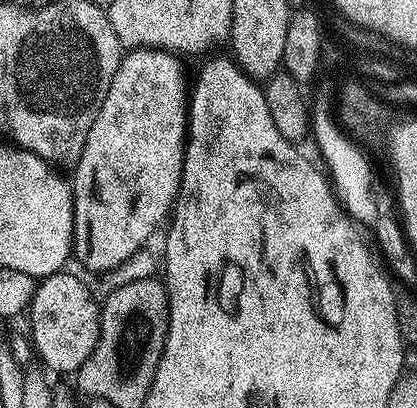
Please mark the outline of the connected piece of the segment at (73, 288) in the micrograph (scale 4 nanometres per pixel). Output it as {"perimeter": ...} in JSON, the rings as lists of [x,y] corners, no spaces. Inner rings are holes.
{"perimeter":[[[70,271],[53,273],[37,282],[37,290],[29,303],[28,336],[34,354],[46,365],[44,368],[62,369],[69,375],[76,374],[81,364],[95,351],[101,326],[101,310],[98,302],[89,298],[89,289]]]}

